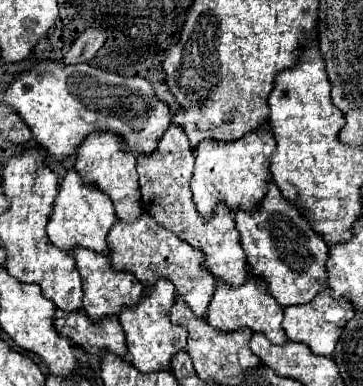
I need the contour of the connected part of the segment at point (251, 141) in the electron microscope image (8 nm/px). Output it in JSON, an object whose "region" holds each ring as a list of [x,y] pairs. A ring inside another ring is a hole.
{"region":[[[270,122],[262,124],[262,128],[248,132],[246,136],[234,142],[202,140],[202,144],[198,144],[196,148],[196,166],[190,182],[198,212],[208,218],[218,202],[226,202],[232,210],[254,210],[258,206],[258,200],[264,198],[262,194],[266,194],[268,166],[274,148],[276,142],[272,136]]]}

